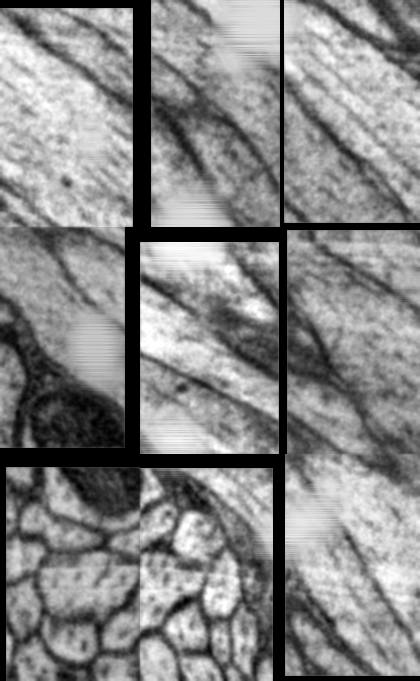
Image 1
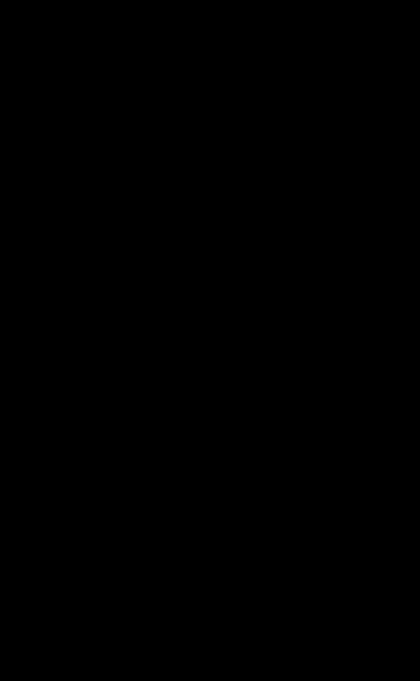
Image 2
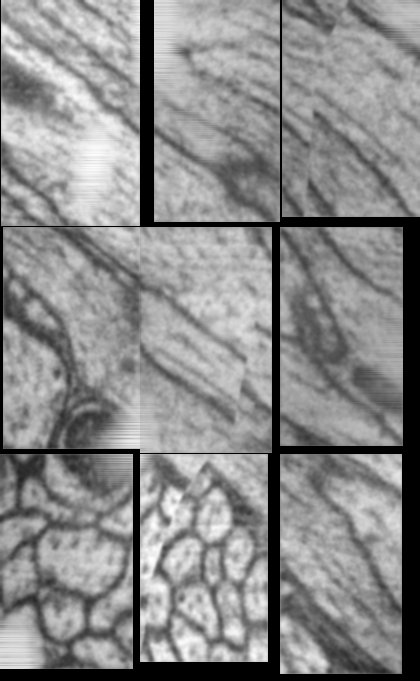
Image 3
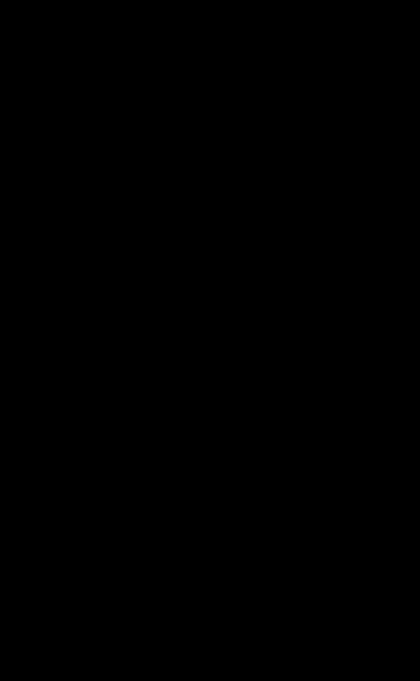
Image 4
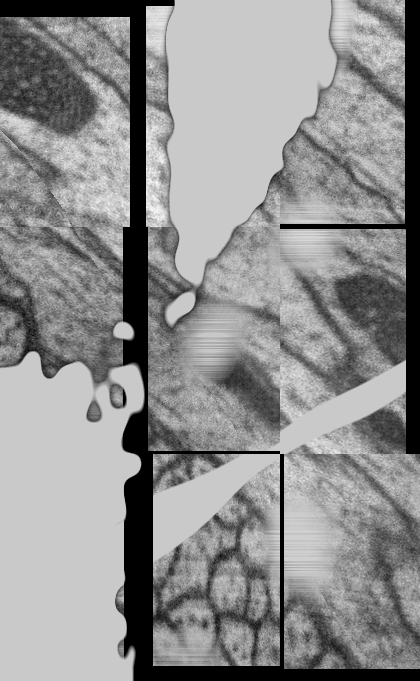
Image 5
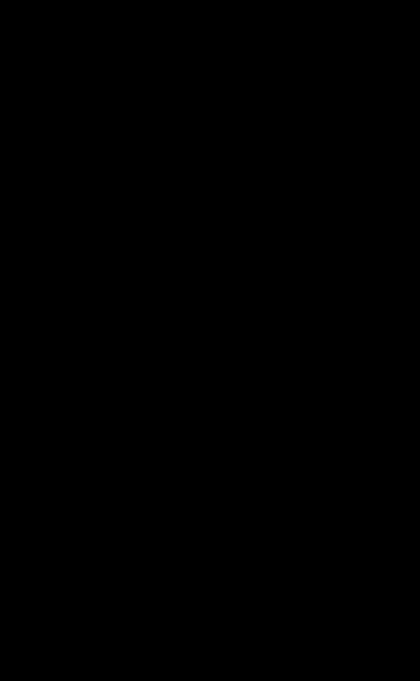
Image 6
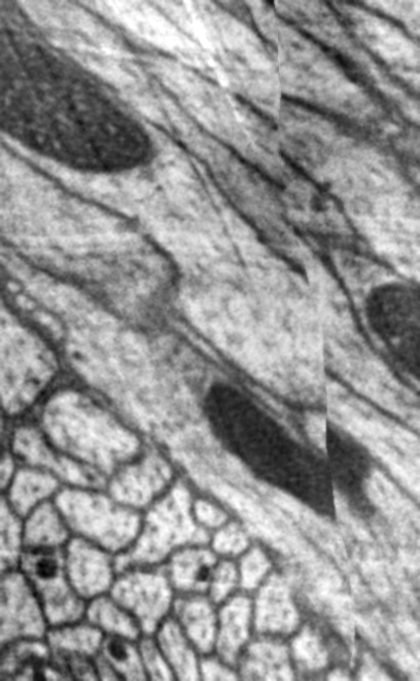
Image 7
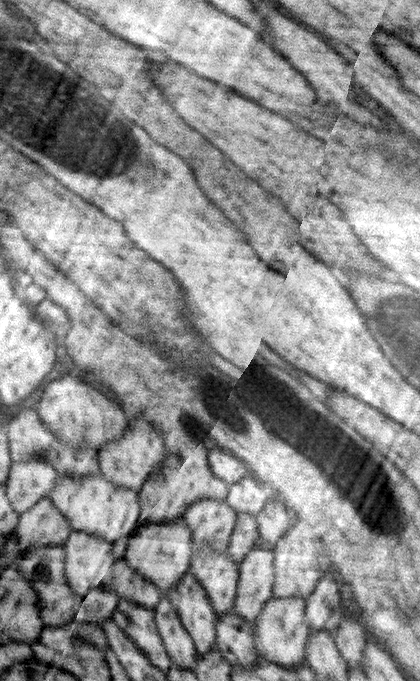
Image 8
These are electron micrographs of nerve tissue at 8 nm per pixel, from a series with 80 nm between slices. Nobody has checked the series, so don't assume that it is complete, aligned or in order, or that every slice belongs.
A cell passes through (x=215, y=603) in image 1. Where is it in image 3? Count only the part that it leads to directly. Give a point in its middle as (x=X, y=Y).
(x=214, y=518)

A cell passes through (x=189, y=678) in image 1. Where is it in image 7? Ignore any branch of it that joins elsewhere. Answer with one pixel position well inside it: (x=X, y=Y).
(x=196, y=613)

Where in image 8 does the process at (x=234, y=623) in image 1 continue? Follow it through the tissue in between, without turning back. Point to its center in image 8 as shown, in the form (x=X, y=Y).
(x=273, y=520)

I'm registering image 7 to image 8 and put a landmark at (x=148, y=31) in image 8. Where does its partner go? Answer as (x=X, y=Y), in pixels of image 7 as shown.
(x=167, y=37)

